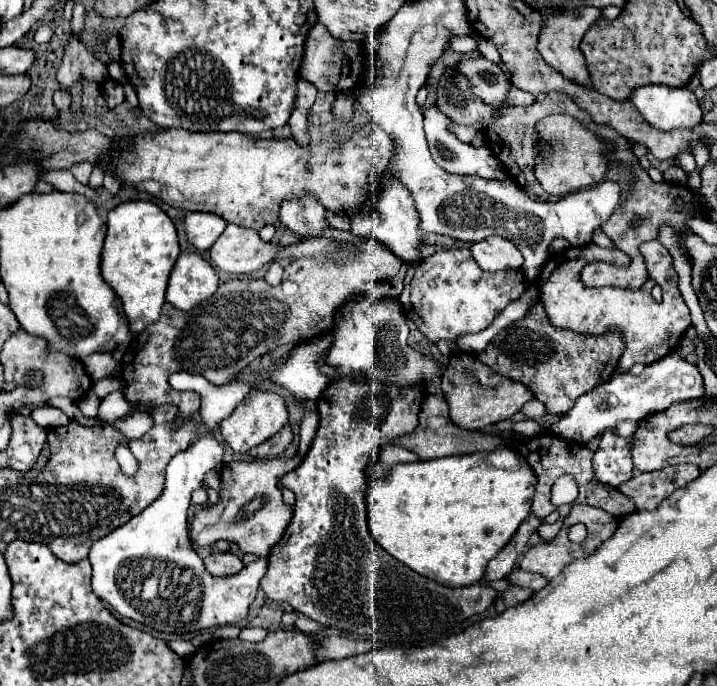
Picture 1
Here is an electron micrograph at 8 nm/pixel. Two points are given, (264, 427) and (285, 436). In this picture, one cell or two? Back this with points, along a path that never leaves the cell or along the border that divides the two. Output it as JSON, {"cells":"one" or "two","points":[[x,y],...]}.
{"cells":"two","points":[[246,456],[250,449],[256,448],[264,443],[264,441],[268,441],[270,437],[276,435],[278,431],[281,431],[290,423]]}

